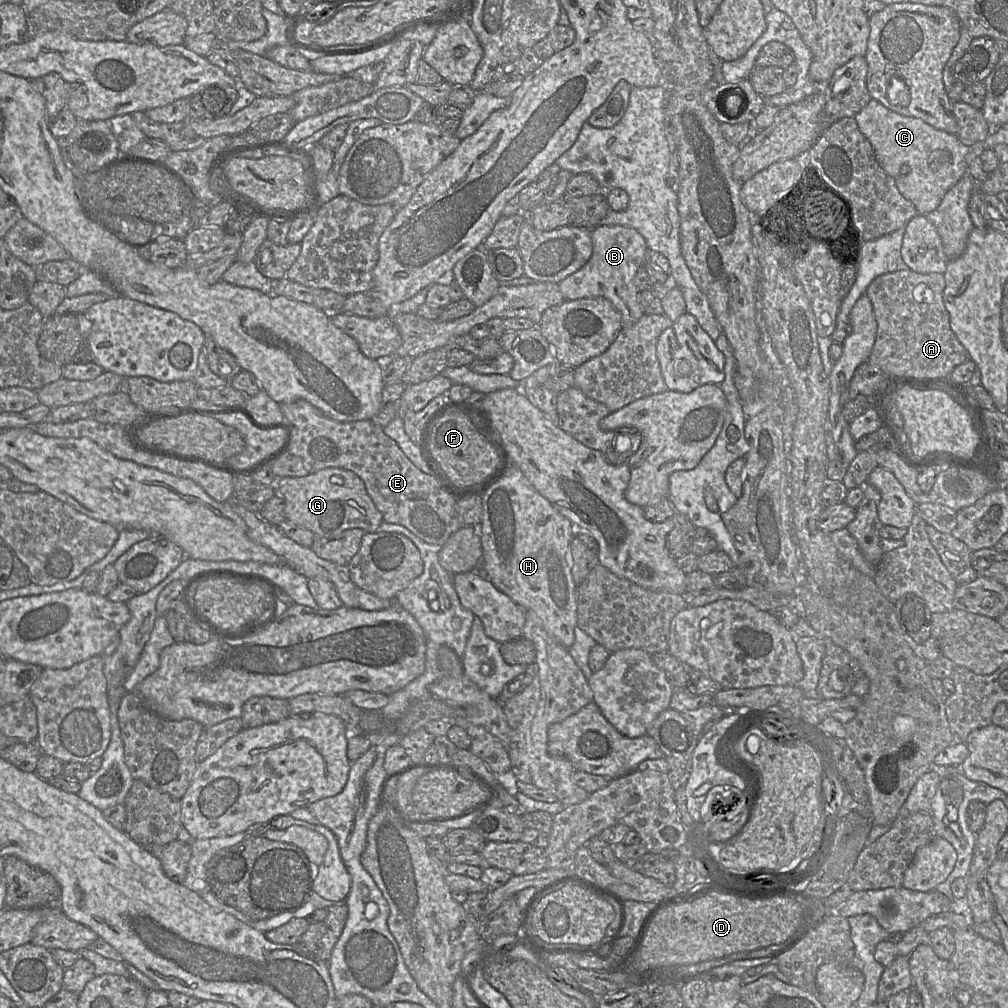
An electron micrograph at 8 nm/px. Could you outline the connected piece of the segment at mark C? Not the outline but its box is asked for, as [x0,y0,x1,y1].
[854,98,970,215]

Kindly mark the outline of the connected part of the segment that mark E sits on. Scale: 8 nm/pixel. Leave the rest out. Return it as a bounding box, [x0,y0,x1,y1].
[280,399,463,546]

